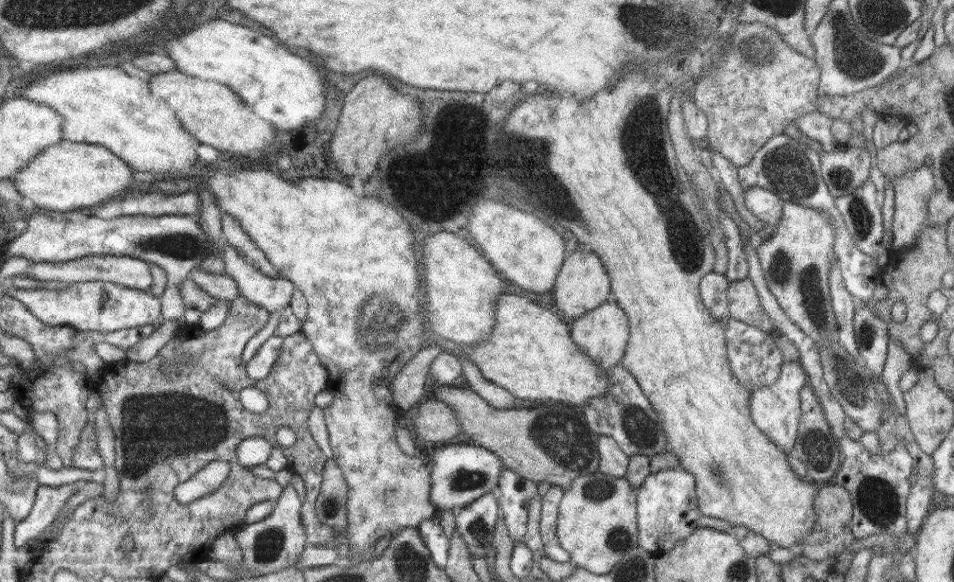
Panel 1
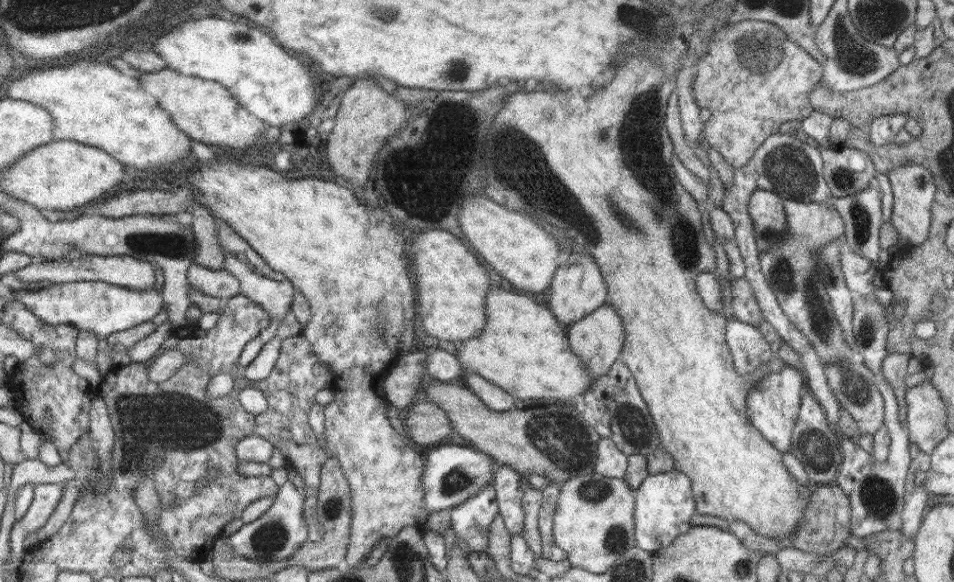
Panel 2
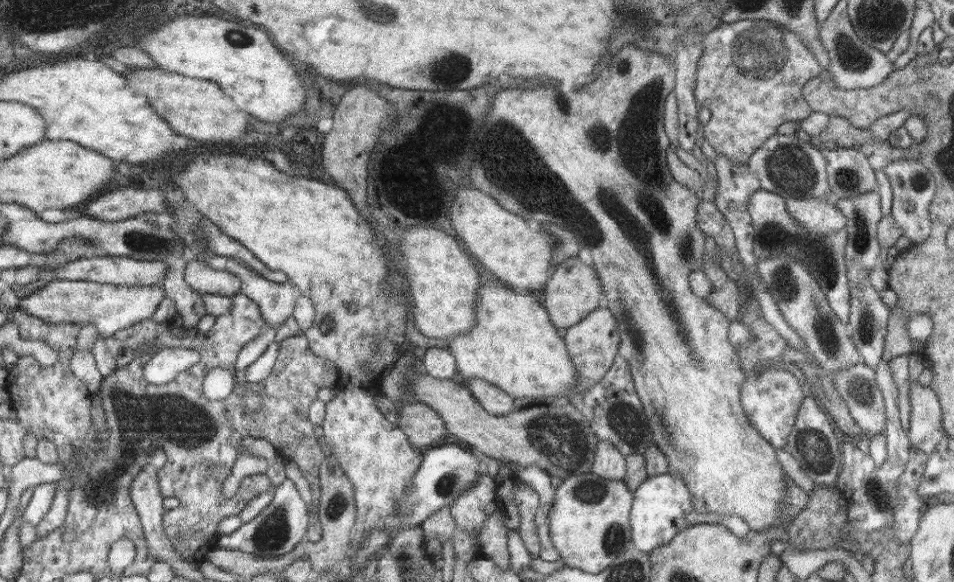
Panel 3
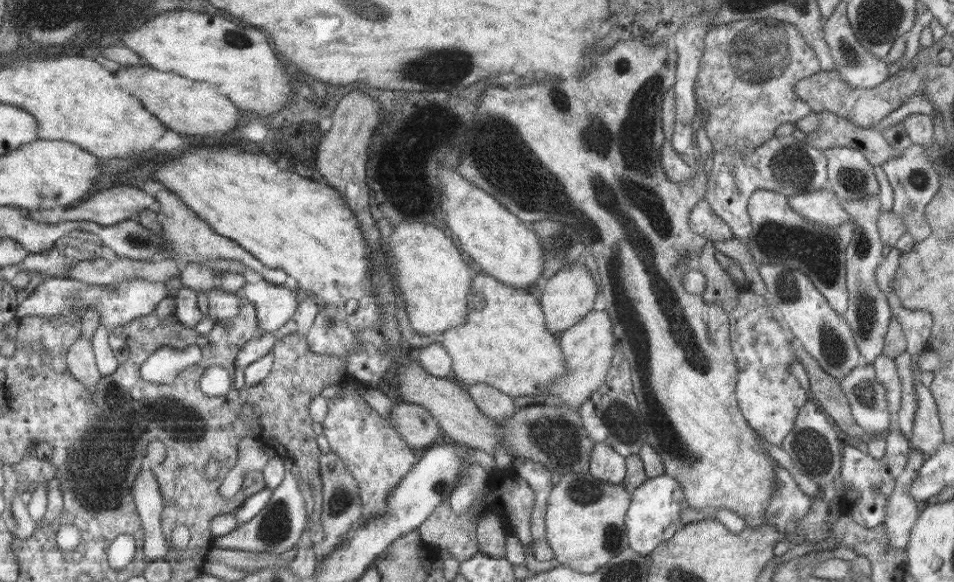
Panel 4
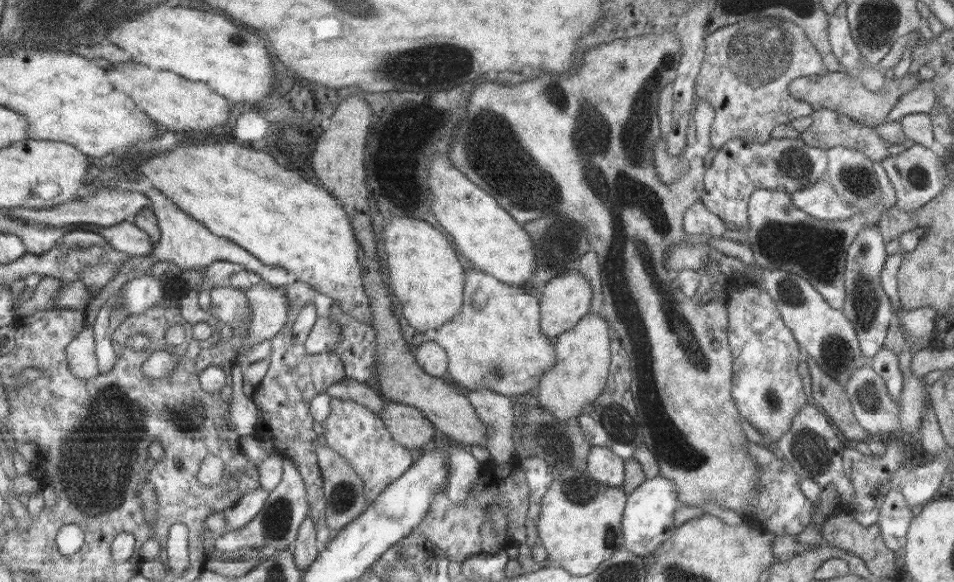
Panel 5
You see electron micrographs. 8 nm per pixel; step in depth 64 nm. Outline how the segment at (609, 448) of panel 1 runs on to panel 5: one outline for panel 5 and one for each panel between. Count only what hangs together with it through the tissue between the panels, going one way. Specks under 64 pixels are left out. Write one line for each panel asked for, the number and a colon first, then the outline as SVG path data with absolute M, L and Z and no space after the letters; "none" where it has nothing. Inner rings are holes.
2: M601 438L597 446L597 460L595 460L595 474L609 476L609 478L625 478L629 466L629 456L617 450L611 438Z
3: M601 440L595 450L591 472L605 480L623 480L627 474L627 456L623 456L609 440Z
4: M597 442L589 460L589 474L609 484L621 484L627 476L627 462L609 444Z
5: M593 446L587 456L587 472L593 476L593 480L597 480L597 484L619 488L625 480L625 460L613 454L609 448Z

